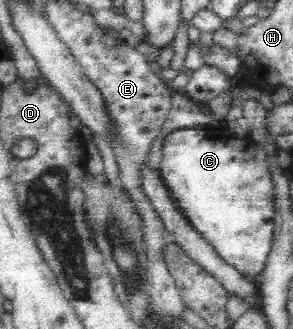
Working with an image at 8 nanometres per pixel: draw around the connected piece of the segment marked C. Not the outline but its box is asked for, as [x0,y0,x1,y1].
[158,127,275,279]

